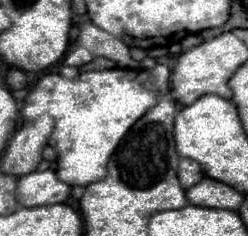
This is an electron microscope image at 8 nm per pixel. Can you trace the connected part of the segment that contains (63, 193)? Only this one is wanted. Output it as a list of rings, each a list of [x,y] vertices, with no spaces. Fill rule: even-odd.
[[[31,172],[17,182],[17,202],[21,206],[35,206],[35,204],[53,204],[63,202],[69,194],[69,186],[57,180],[55,172]]]

